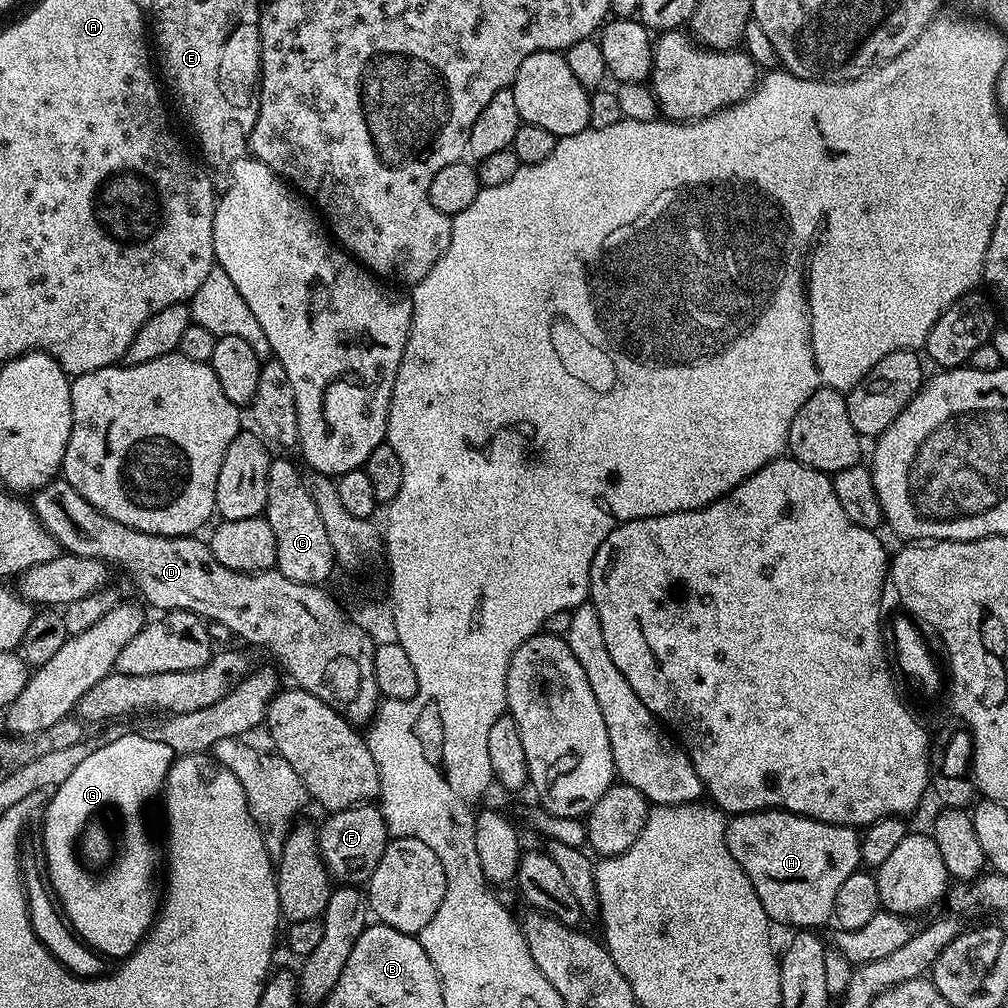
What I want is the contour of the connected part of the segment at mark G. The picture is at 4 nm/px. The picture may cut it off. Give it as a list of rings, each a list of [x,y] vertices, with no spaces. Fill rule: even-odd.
[[[125,731],[118,738],[114,738],[108,744],[100,744],[93,747],[90,758],[82,758],[78,762],[78,770],[66,778],[59,788],[51,793],[52,801],[47,801],[43,809],[44,816],[44,856],[36,860],[40,867],[40,872],[27,873],[26,895],[28,897],[28,915],[32,917],[32,929],[36,931],[39,938],[50,950],[50,954],[57,962],[63,964],[70,972],[75,972],[77,976],[91,978],[101,975],[105,971],[103,960],[116,960],[123,962],[136,951],[144,942],[148,930],[152,926],[158,911],[158,888],[156,892],[156,848],[152,845],[152,840],[148,837],[148,832],[144,829],[144,807],[148,804],[148,799],[152,795],[159,793],[164,786],[164,780],[168,776],[168,771],[172,765],[174,754],[166,742],[153,740],[151,735],[135,736],[132,732]]]

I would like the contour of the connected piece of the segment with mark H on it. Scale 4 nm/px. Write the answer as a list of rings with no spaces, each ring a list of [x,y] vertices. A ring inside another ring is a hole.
[[[765,810],[762,812],[742,812],[733,815],[728,820],[728,828],[724,832],[726,838],[726,846],[730,850],[730,854],[734,854],[734,862],[738,862],[738,866],[742,866],[742,870],[746,874],[746,878],[750,878],[750,882],[754,886],[754,890],[758,894],[758,902],[762,902],[762,906],[766,910],[769,921],[780,924],[789,924],[792,930],[820,930],[824,923],[832,920],[832,911],[834,910],[834,898],[838,895],[838,890],[842,887],[842,882],[846,882],[846,878],[850,878],[850,874],[854,874],[861,867],[860,862],[860,837],[861,833],[854,828],[848,828],[845,824],[827,824],[821,820],[811,820],[808,816],[799,816],[793,812],[785,812],[783,810]]]

